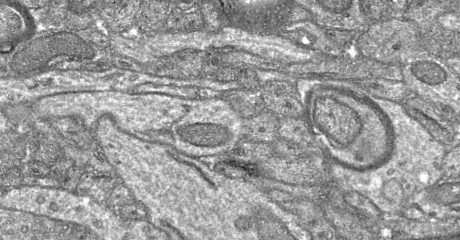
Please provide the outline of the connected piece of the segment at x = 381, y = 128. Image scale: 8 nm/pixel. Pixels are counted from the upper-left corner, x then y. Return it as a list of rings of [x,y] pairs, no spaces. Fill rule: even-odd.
[[[325,90],[313,93],[308,100],[312,120],[314,120],[315,102],[319,97],[334,98],[335,100],[346,104],[356,112],[361,121],[361,130],[350,144],[342,145],[338,142],[335,142],[336,150],[334,154],[336,156],[347,164],[360,169],[369,169],[375,167],[388,159],[391,147],[390,130],[386,121],[375,110],[350,96],[332,90]]]

